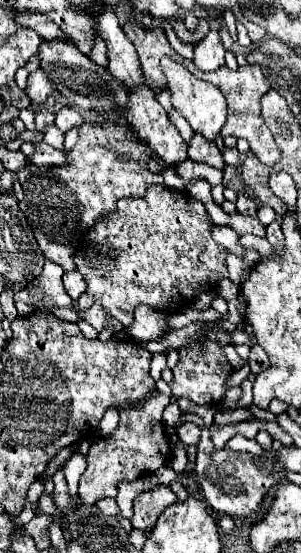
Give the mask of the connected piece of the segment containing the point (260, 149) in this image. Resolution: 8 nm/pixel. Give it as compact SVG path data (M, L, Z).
M246 65L246 67L240 67L238 71L230 71L228 67L220 67L218 71L202 73L202 75L204 75L203 77L206 81L218 85L220 91L222 91L222 95L228 101L228 121L222 127L220 135L222 137L228 137L228 135L244 137L250 143L250 151L262 163L268 163L268 165L276 163L276 159L280 159L280 149L276 149L272 133L268 131L262 115L260 115L260 99L270 89L270 83L266 81L262 69L258 65Z

